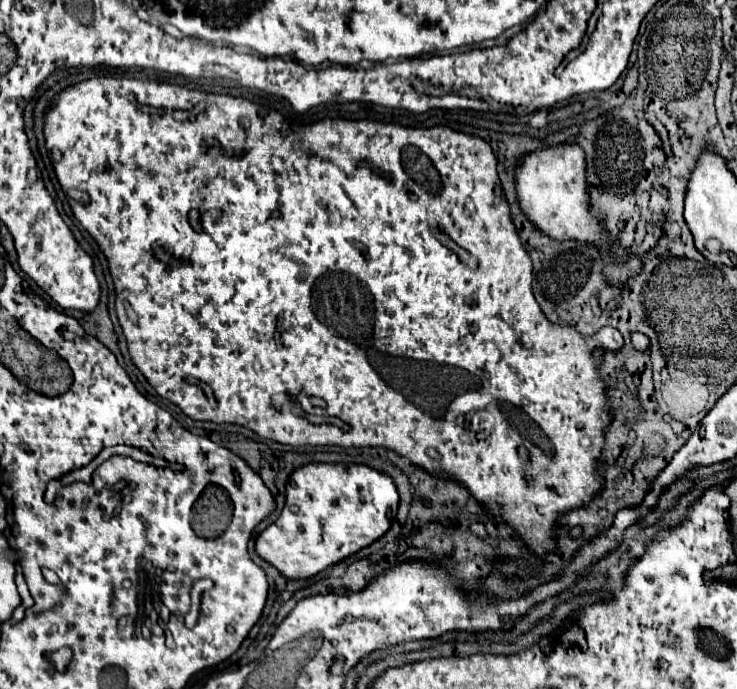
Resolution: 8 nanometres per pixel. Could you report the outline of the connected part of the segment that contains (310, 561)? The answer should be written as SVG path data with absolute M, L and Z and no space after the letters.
M308 463L290 475L286 505L276 523L258 535L256 553L286 579L308 579L380 539L396 511L398 491L388 475L366 465Z

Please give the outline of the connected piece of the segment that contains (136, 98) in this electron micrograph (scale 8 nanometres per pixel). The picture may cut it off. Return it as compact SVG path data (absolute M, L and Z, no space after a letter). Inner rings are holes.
M92 77L60 91L58 101L54 99L44 113L44 137L46 147L56 147L62 153L54 169L64 193L68 195L74 217L106 255L116 289L118 321L128 341L132 363L160 397L178 405L190 419L242 425L256 435L282 445L392 449L430 475L454 479L464 485L492 519L506 523L514 531L514 537L536 555L556 553L554 527L560 525L560 517L570 509L586 507L588 501L602 493L606 477L598 459L604 447L606 427L610 425L610 403L606 397L606 385L600 379L592 357L594 341L590 337L582 337L582 333L570 329L570 325L552 325L546 321L546 315L542 315L530 287L532 263L510 221L506 197L500 181L496 179L496 157L484 139L452 131L444 125L414 129L368 119L322 119L310 125L290 125L276 109L266 109L244 97L126 77ZM176 111L188 113L188 119L176 121ZM406 145L418 147L438 169L442 179L440 193L428 193L406 175L400 163L400 151ZM192 209L198 209L198 217L202 217L200 231L190 225L188 211ZM282 393L288 395L290 405L274 409L272 397ZM308 397L320 397L326 403L324 415L320 413L320 417L316 417L316 413L310 413L320 409L310 407ZM318 421L324 425L326 435L316 433ZM524 421L534 421L546 433L554 447L552 455L544 453L524 435ZM520 447L528 451L528 459L522 457Z

